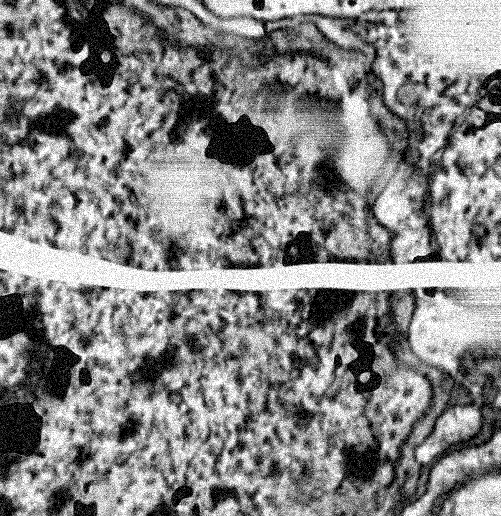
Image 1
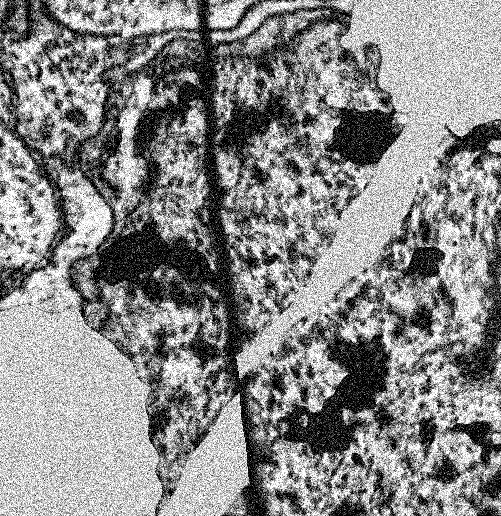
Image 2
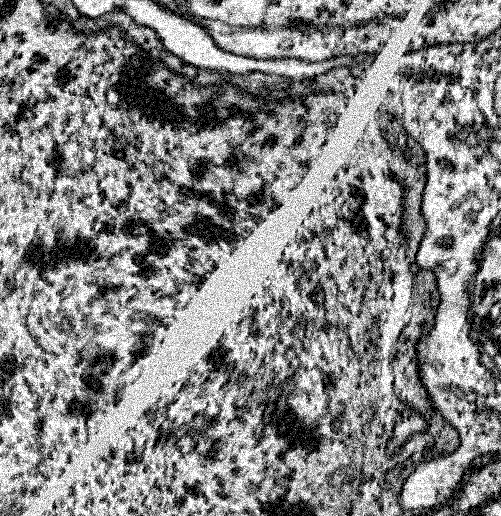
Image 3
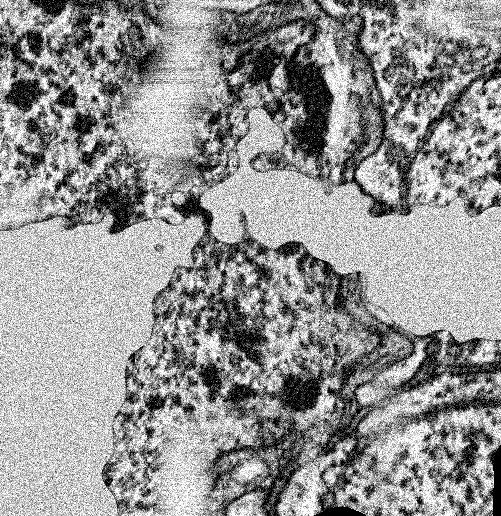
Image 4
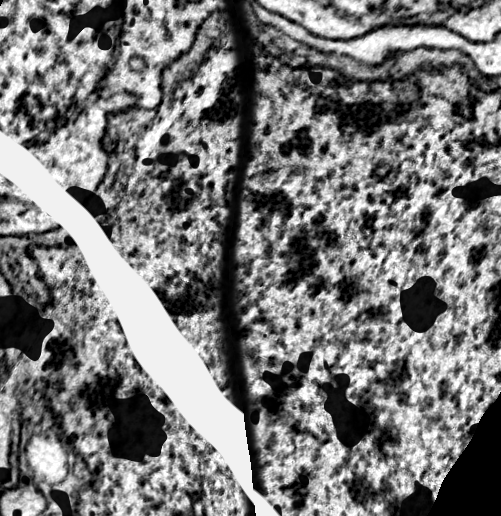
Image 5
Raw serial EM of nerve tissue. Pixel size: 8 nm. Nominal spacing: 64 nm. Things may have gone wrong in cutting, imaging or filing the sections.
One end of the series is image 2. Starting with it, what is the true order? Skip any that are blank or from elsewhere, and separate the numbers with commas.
2, 1, 4, 5, 3

